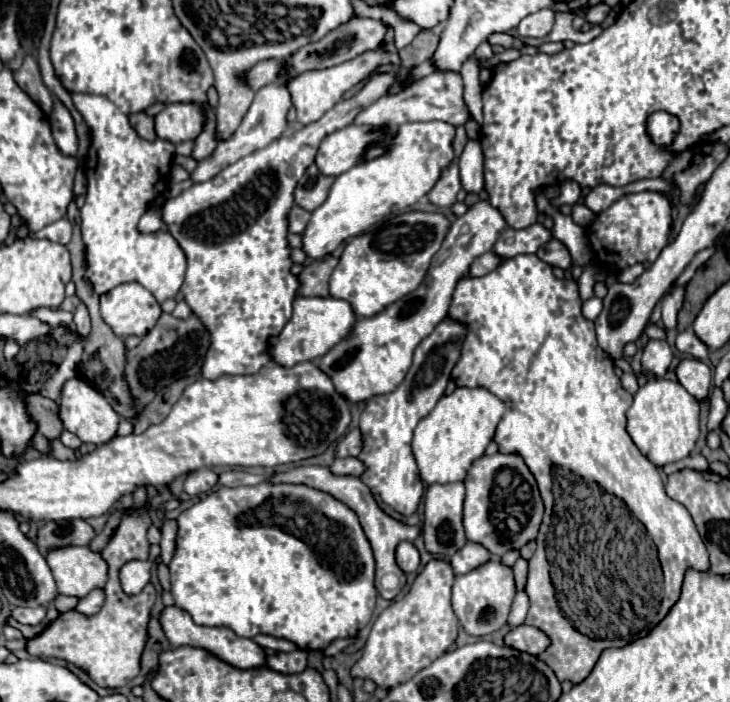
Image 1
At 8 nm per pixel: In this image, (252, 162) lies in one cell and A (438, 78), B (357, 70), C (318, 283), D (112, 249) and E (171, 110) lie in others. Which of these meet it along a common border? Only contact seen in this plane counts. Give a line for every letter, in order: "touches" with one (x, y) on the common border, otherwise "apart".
A: touches (367, 107)
B: touches (324, 113)
C: touches (298, 285)
D: touches (182, 250)
E: apart

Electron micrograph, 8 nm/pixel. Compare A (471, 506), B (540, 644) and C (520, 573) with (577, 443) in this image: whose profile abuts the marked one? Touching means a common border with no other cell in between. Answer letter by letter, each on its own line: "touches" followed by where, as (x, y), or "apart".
A: touches (535, 483)
B: touches (543, 633)
C: touches (526, 575)

